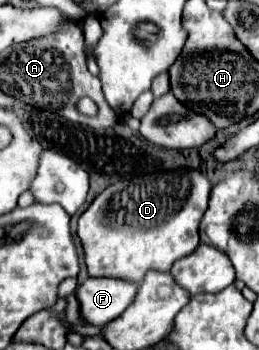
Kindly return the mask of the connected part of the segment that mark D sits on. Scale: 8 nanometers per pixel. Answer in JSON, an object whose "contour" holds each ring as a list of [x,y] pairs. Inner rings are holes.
{"contour":[[[165,171],[133,181],[123,181],[107,187],[89,209],[77,221],[77,237],[83,247],[83,257],[89,277],[119,277],[131,279],[131,283],[141,283],[149,269],[169,271],[171,265],[193,253],[199,245],[199,221],[207,211],[211,185],[207,177],[199,171]]]}

